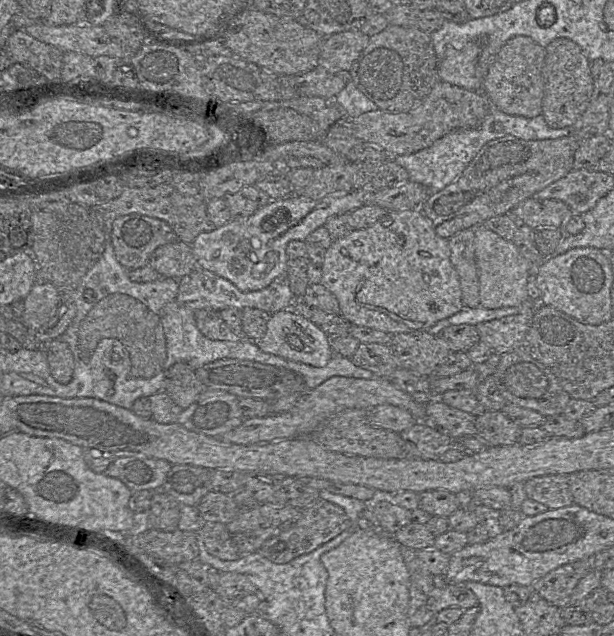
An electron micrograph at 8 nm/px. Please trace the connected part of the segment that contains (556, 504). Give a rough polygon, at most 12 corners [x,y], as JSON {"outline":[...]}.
{"outline":[[568,476],[524,483],[528,499],[560,509],[573,504]]}

